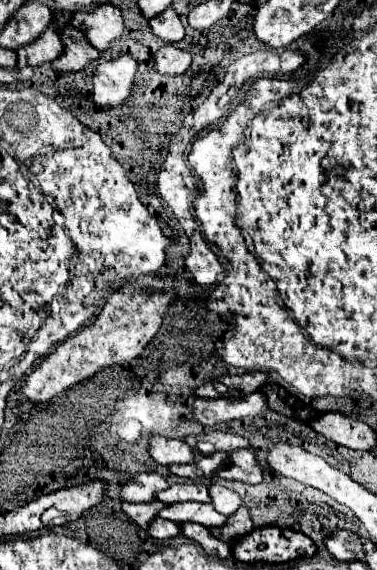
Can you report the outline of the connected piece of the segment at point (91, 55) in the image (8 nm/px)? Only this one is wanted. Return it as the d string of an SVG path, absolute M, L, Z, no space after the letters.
M66 25L60 31L60 39L62 39L64 51L62 51L60 59L52 61L52 67L56 71L80 71L90 61L94 61L94 59L100 57L100 53L88 43L86 35L82 31L76 31L70 25Z

